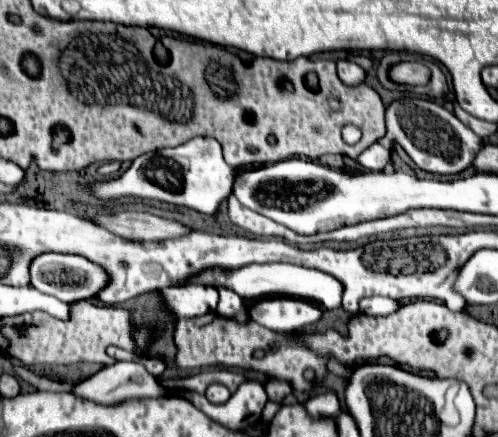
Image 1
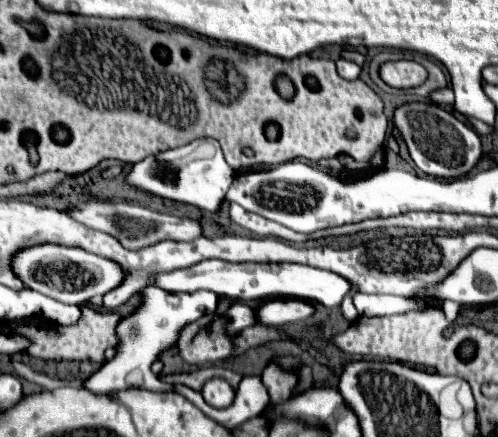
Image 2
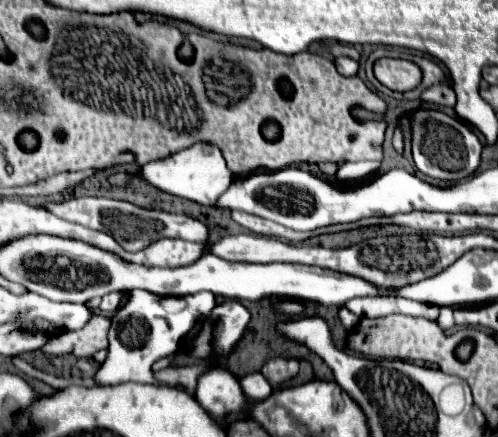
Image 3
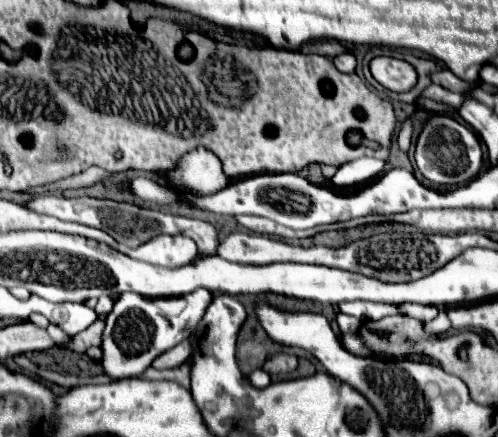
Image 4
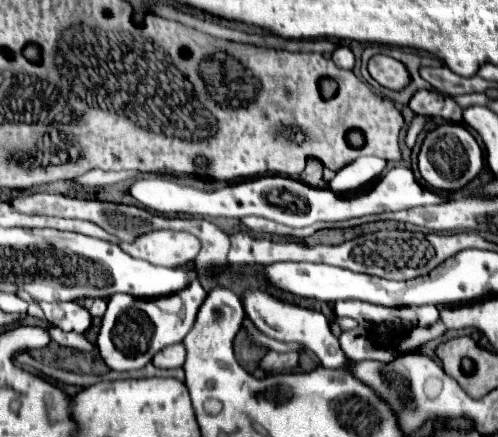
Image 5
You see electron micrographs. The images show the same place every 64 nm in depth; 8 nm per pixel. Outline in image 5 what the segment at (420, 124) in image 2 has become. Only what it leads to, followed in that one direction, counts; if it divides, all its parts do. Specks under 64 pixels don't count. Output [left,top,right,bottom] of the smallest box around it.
[418,124,482,190]

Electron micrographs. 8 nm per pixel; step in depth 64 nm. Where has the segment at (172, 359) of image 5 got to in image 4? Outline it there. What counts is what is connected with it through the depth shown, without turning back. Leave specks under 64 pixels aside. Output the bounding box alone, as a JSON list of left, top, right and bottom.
[152,340,192,370]

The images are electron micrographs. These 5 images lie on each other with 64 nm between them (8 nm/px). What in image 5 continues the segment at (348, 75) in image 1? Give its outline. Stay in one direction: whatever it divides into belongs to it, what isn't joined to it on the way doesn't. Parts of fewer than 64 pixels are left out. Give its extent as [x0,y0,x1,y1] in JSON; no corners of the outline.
[332,46,354,70]

